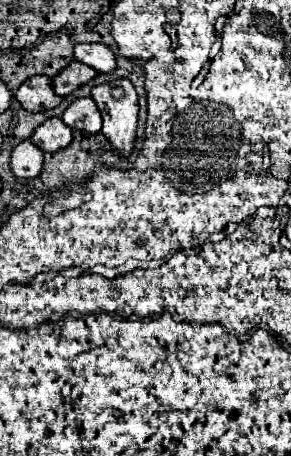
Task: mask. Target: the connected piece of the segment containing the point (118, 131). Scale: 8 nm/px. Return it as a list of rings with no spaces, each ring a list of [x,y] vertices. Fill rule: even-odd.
[[[117,78],[115,82],[99,84],[91,90],[91,98],[101,110],[103,116],[103,134],[111,140],[113,150],[121,156],[129,156],[133,150],[135,128],[137,128],[137,92],[129,78]],[[111,84],[117,84],[125,90],[121,100],[111,96]]]

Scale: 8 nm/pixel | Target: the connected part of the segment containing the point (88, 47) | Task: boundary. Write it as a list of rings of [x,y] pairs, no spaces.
[[[93,42],[75,44],[73,56],[75,56],[75,60],[95,68],[97,72],[109,72],[115,68],[115,56],[113,56],[111,48],[105,44],[93,44]]]

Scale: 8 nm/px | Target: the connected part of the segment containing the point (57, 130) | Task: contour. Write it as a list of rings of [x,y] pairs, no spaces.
[[[49,118],[49,120],[45,120],[45,124],[41,124],[37,128],[37,132],[33,132],[33,136],[29,140],[35,146],[39,146],[43,152],[55,152],[55,150],[69,146],[71,128],[67,124],[63,124],[61,118]]]

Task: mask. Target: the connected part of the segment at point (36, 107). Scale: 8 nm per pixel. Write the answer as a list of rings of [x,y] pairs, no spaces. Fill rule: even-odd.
[[[35,74],[33,78],[27,78],[15,92],[15,98],[29,112],[43,112],[55,108],[61,102],[61,96],[57,96],[51,88],[51,78],[43,74]]]

